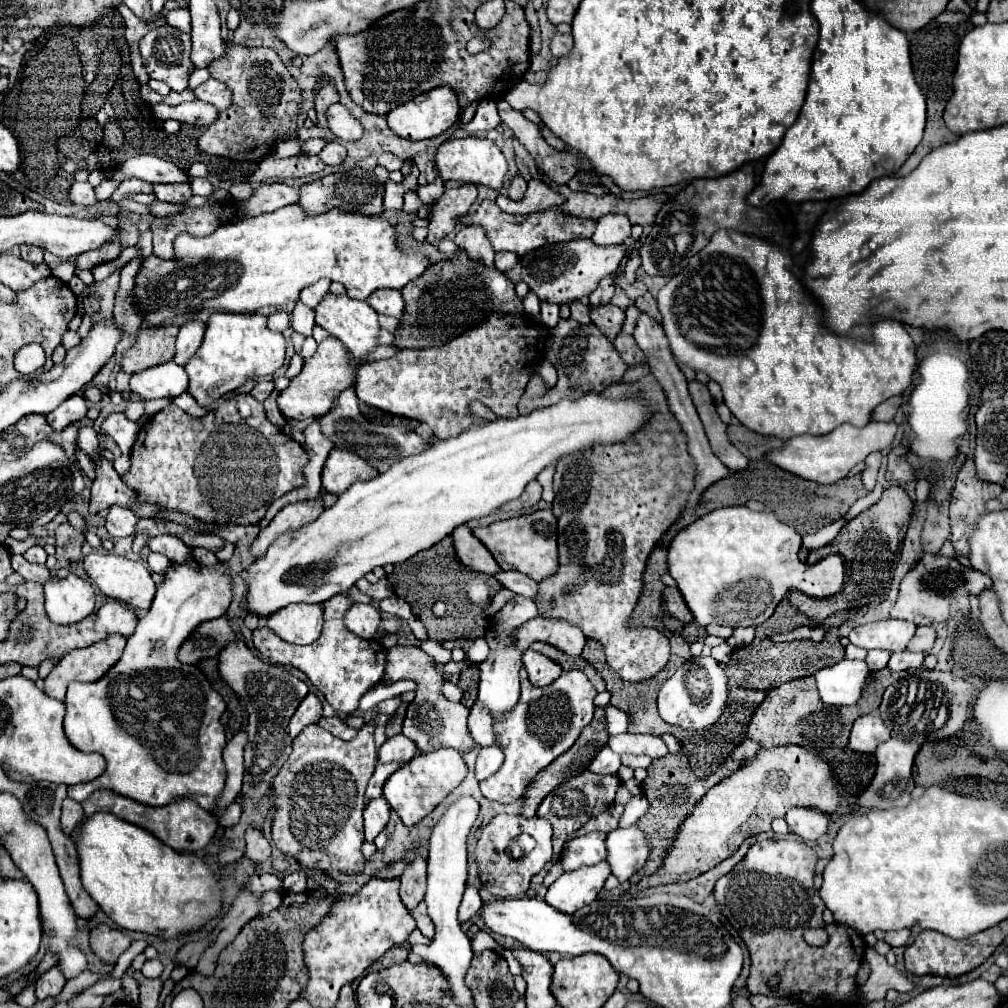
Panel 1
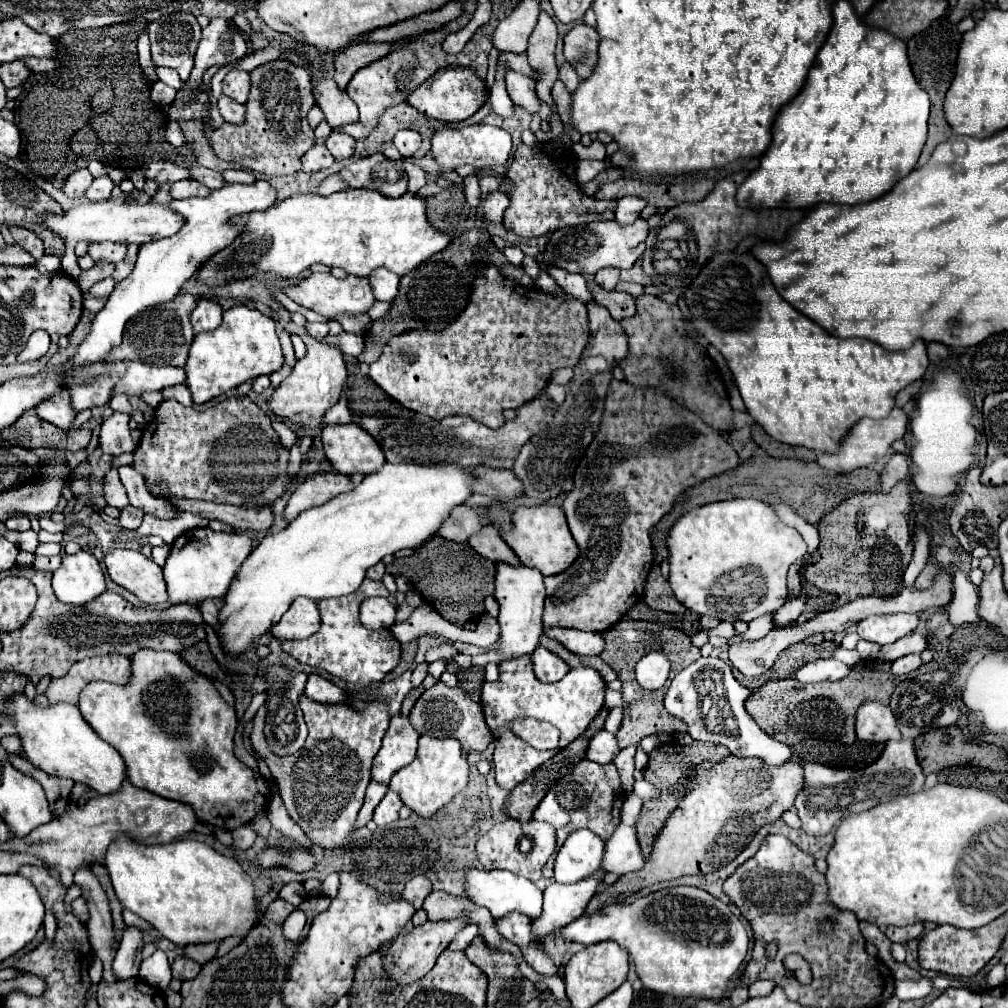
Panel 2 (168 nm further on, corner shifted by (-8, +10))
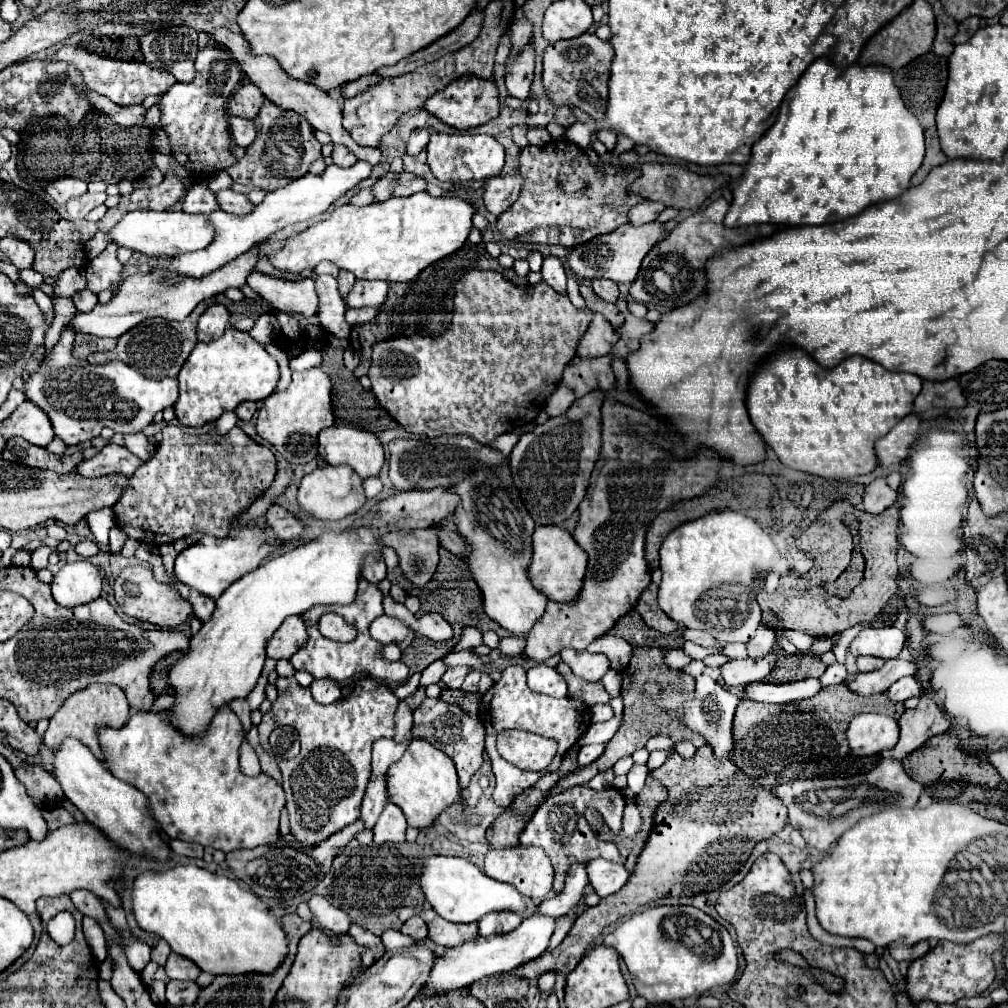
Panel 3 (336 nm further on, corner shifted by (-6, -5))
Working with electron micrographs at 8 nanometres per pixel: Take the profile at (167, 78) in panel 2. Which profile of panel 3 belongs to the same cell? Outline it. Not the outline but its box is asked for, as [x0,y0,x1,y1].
[49,47,177,105]

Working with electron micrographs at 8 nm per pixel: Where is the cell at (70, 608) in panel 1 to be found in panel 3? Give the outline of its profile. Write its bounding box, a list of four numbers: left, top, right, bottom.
[51,561,101,607]

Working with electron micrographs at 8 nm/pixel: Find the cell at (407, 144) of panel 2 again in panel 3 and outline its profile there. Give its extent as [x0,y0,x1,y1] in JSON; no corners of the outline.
[407,129,431,155]

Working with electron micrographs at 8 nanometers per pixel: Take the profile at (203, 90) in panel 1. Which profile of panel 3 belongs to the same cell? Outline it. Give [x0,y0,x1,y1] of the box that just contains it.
[227,85,263,119]

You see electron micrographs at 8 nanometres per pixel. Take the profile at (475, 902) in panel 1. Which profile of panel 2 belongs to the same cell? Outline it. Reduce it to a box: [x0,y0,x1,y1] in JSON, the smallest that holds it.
[383,914,469,984]

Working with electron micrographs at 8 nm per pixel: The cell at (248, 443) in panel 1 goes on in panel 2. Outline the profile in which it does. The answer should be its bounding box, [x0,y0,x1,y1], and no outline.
[133,396,297,508]

